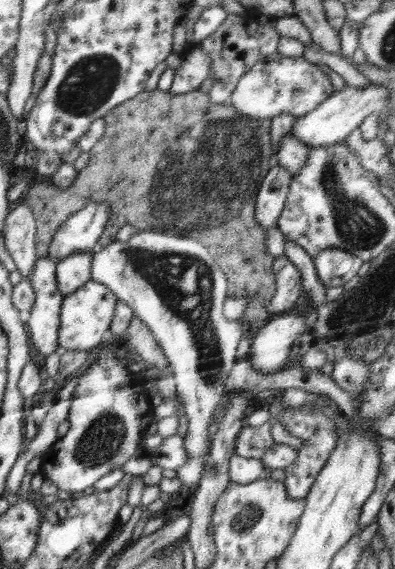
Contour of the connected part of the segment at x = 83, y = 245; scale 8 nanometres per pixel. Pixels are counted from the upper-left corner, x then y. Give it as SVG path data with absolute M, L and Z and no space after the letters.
M107 201L91 202L72 214L55 232L48 256L61 260L73 253L93 251L107 226L109 214L111 205Z

